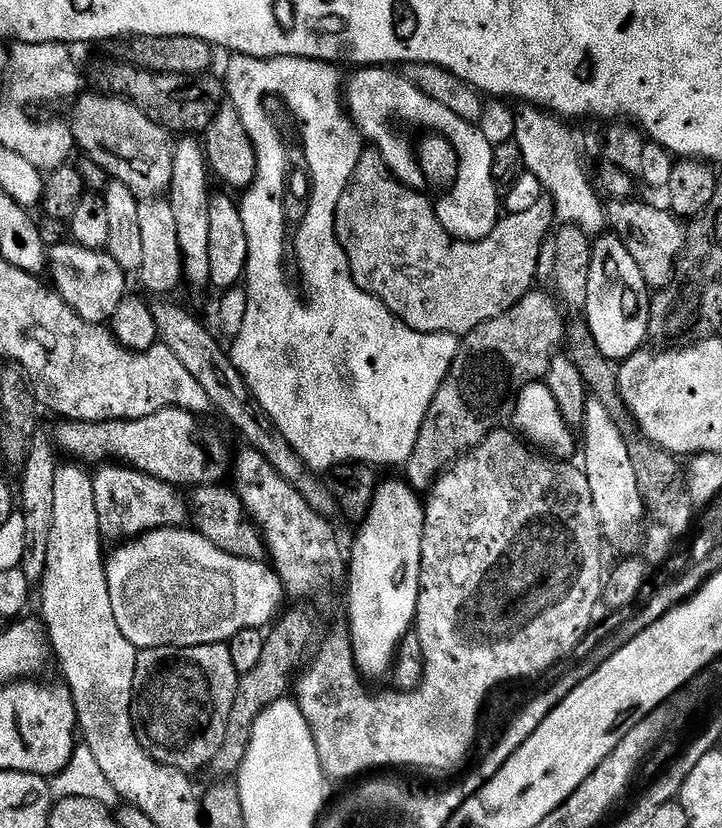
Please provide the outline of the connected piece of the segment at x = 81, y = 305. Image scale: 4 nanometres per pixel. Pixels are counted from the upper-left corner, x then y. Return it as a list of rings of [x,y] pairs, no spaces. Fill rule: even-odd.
[[[75,242],[67,243],[56,244],[53,248],[51,245],[46,252],[46,268],[49,273],[52,271],[51,283],[55,291],[86,322],[108,324],[114,310],[118,310],[118,302],[122,302],[122,298],[129,291],[129,277],[124,268],[114,262],[108,251],[87,248]]]

